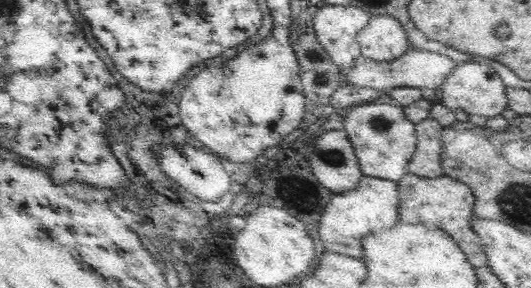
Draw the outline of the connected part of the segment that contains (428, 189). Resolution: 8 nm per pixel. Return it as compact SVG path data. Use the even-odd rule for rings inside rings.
M411 173L404 174L397 182L399 191L398 220L405 224L428 224L443 229L461 248L467 260L475 269L487 267L487 257L483 252L479 237L473 232L471 219L474 196L466 184L441 175L426 179Z

